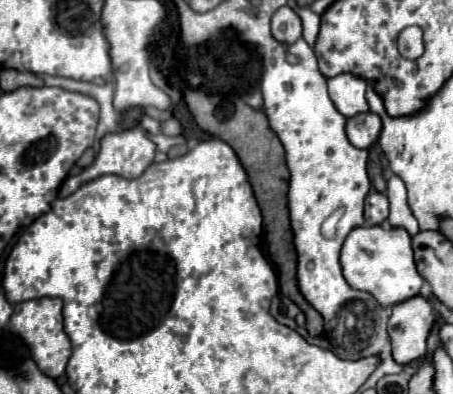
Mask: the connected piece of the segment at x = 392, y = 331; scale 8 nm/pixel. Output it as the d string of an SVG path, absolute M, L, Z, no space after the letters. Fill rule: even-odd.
M417 294L393 306L389 318L389 336L393 346L393 358L399 364L409 364L411 360L427 352L427 338L435 324L435 308L429 298Z

